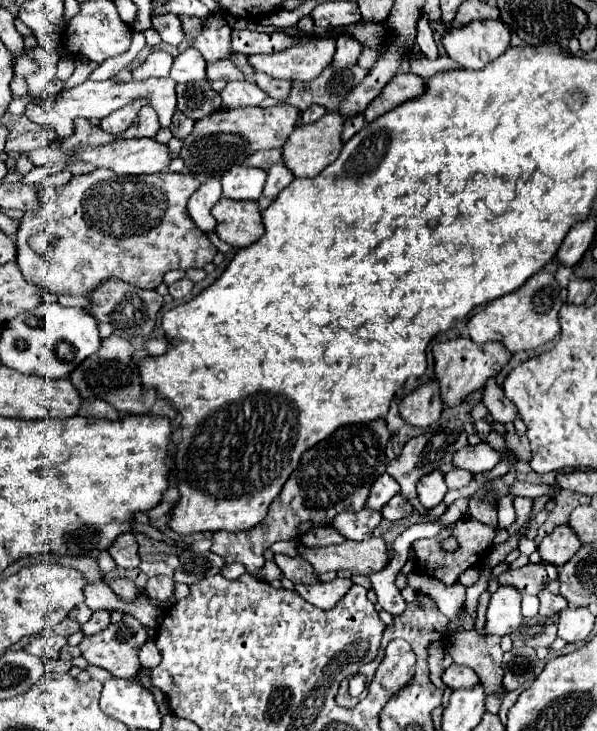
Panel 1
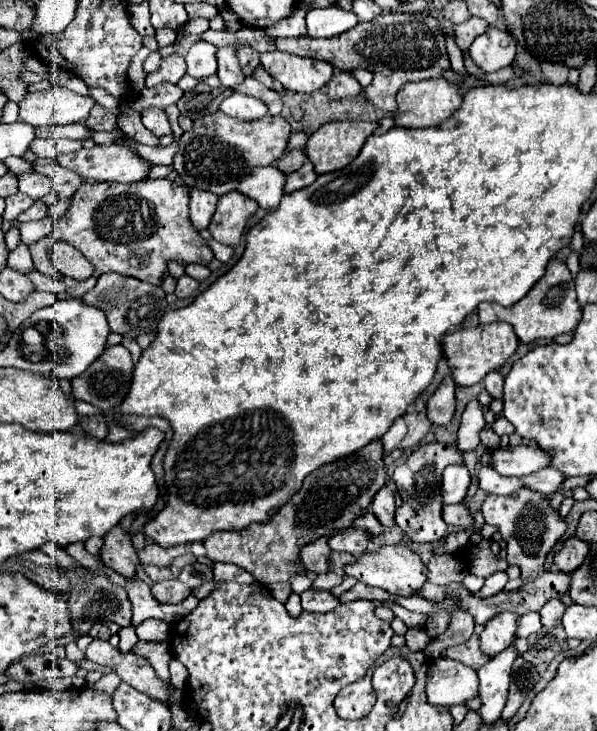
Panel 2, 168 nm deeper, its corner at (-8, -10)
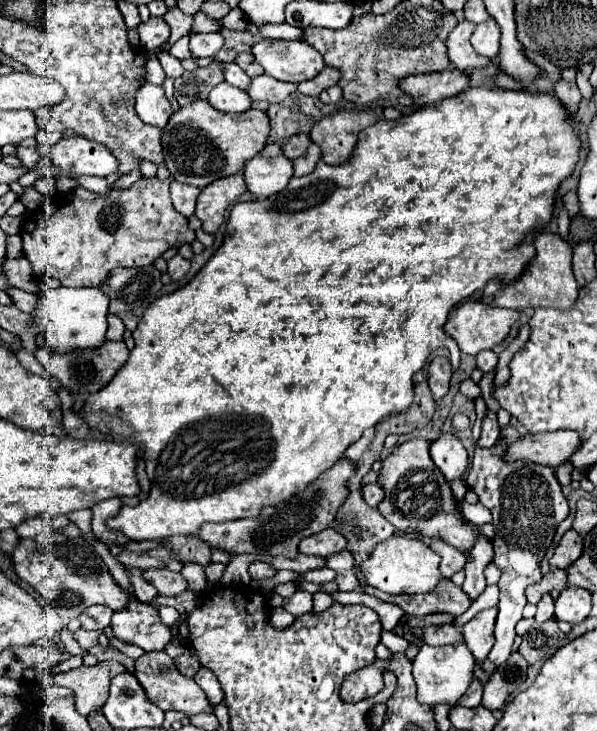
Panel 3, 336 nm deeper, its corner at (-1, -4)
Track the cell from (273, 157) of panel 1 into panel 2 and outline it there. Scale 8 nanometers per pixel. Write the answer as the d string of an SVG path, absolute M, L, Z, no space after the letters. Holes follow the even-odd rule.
M291 150L291 152L285 152L285 156L277 162L277 168L281 168L281 172L289 174L289 172L299 170L305 160L307 158L305 158L305 152L303 150Z

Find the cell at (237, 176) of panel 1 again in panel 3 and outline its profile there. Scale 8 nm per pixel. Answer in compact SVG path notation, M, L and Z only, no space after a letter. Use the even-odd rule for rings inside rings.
M278 154L276 158L256 156L244 166L246 186L256 198L270 198L272 194L282 192L292 176L292 160L288 160L284 154Z

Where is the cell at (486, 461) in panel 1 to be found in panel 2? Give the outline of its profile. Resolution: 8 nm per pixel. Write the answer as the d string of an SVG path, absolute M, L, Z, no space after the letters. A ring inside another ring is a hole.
M507 446L507 448L495 448L491 454L491 466L501 476L527 476L533 472L539 472L549 464L549 456L537 448L537 446Z

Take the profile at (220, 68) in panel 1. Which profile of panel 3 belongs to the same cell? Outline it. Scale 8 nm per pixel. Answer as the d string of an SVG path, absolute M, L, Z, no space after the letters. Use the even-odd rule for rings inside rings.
M268 74L252 78L252 84L248 88L248 96L252 100L266 100L266 102L272 102L272 104L284 102L294 92L296 92L296 84L280 82L276 78L268 76Z

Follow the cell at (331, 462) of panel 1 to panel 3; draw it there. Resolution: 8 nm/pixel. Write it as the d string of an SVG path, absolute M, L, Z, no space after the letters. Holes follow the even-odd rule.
M340 458L326 474L320 474L306 490L294 494L290 502L282 502L276 506L266 506L258 518L252 520L234 520L234 522L218 522L206 524L200 528L200 538L212 548L226 548L232 554L254 554L254 556L298 556L298 542L306 536L312 536L324 528L334 524L334 514L340 504L346 500L346 480L354 474L356 464Z

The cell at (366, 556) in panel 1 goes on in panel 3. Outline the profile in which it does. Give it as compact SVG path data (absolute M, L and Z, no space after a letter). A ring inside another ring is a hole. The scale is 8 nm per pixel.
M392 536L384 542L380 542L370 558L362 562L360 570L366 576L366 582L374 588L388 592L388 594L426 594L436 588L436 584L442 580L442 574L438 570L440 558L434 550L430 550L422 540L410 538L410 536Z

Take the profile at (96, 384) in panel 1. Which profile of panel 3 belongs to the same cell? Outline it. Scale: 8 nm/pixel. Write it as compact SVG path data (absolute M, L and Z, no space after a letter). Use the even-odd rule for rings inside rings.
M106 340L98 350L72 350L70 354L50 354L50 350L46 350L46 346L40 344L34 356L50 374L54 374L62 382L64 388L78 394L92 394L104 388L114 378L114 374L124 366L124 362L128 360L128 348L124 342Z

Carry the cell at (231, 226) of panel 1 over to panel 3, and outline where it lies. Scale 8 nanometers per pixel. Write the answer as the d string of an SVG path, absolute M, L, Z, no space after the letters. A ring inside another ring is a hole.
M242 174L218 178L210 186L200 190L196 216L202 220L202 230L214 234L224 222L224 212L230 204L234 204L246 192L246 184Z

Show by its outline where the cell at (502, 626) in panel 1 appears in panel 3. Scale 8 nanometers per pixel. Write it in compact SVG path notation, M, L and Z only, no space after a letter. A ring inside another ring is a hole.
M488 608L478 612L470 622L462 626L462 636L472 650L476 662L488 658L488 652L494 646L494 622L496 622L496 608Z

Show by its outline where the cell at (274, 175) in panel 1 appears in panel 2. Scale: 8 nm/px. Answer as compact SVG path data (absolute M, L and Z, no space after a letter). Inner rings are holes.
M305 162L299 170L295 170L295 172L291 172L291 174L285 176L285 194L301 190L303 186L309 186L315 178L317 176L313 172L313 166L309 162Z

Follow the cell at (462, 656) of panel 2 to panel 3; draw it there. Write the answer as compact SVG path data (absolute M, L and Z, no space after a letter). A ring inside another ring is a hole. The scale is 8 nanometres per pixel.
M444 624L444 626L426 626L422 638L430 646L446 646L446 644L458 644L458 642L462 642L462 634L454 626L450 626L450 624Z

